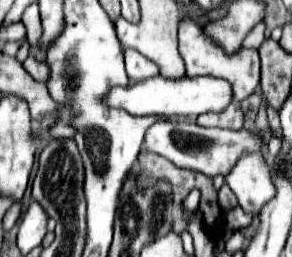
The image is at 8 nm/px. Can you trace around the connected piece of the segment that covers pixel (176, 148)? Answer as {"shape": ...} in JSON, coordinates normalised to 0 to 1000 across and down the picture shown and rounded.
{"shape":[[[534,471],[493,533],[493,580],[534,603],[582,619],[603,650],[685,665],[712,689],[781,681],[808,619],[829,588],[890,588],[897,556],[884,525],[863,525],[842,502],[788,510],[788,502],[705,502],[658,471]]]}

